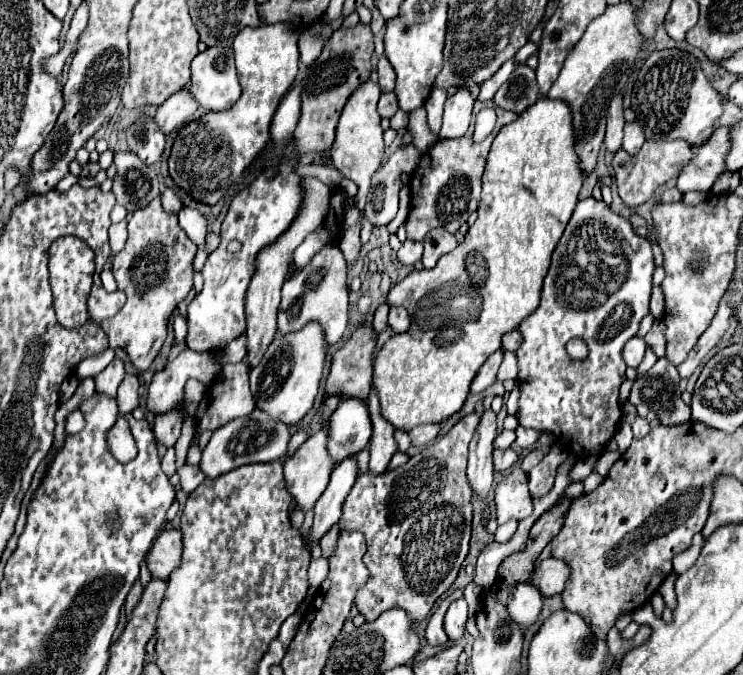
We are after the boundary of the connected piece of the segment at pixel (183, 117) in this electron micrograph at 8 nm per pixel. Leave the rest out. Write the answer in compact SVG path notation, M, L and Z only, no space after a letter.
M182 89L158 107L154 121L164 135L170 135L180 125L188 123L188 119L192 119L192 115L196 113L196 109L198 109L198 103L190 97L186 89Z

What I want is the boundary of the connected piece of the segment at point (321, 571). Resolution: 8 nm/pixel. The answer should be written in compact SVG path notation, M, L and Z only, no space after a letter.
M320 557L320 559L312 559L310 569L308 569L308 583L310 583L308 599L314 597L316 589L320 587L320 583L322 583L324 577L326 577L326 573L328 573L328 561L326 561L324 557Z

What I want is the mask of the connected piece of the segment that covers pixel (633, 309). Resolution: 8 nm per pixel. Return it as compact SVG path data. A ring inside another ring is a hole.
M592 197L582 199L576 205L562 239L554 249L552 265L544 279L540 307L518 327L524 337L516 351L520 367L518 421L522 427L538 433L552 433L556 439L576 445L580 453L600 453L606 447L606 441L618 429L618 421L622 417L618 405L618 389L626 371L622 349L638 335L642 317L650 313L652 273L654 257L650 241L638 237L630 221L612 213L604 201L596 201ZM574 337L580 337L588 345L588 357L582 361L570 359L564 351L564 345Z

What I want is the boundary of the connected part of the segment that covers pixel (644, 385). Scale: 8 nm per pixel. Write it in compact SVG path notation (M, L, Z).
M658 359L656 365L636 381L630 391L628 403L648 405L662 425L680 425L690 421L690 407L680 399L680 375L676 367L666 359Z

